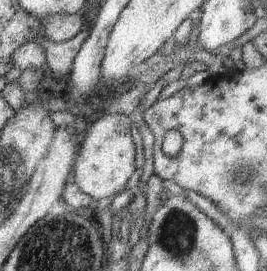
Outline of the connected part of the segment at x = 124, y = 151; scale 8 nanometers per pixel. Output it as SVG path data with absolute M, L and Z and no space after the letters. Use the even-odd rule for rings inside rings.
M118 113L106 114L88 126L79 139L79 150L75 156L71 180L93 200L122 192L130 176L136 170L135 146L130 134L130 116Z

